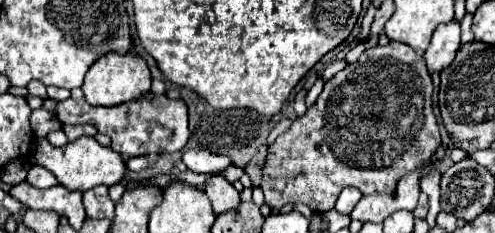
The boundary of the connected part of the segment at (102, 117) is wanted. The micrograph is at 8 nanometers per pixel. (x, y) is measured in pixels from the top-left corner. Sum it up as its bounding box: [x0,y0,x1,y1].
[56,95,188,157]

